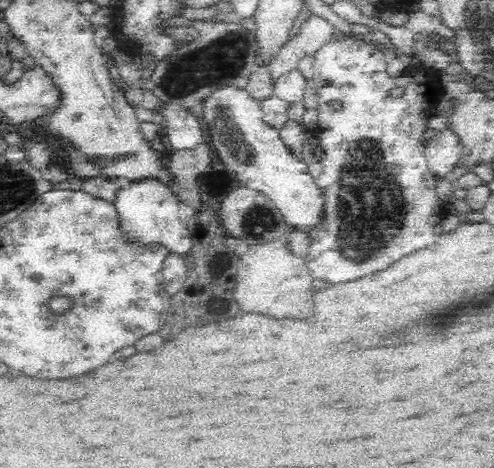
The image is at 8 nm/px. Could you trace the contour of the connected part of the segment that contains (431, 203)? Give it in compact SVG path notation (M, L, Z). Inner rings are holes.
M358 36L355 38L344 38L343 40L332 40L326 42L315 54L313 62L313 80L318 84L317 95L320 96L318 103L318 138L320 138L319 146L323 150L323 156L321 157L321 174L315 180L317 185L322 189L325 196L325 209L324 220L315 228L310 229L307 235L310 237L310 254L305 258L306 265L311 270L313 278L320 278L330 284L338 284L340 282L352 282L352 280L358 280L362 276L368 276L368 274L374 274L374 272L380 272L380 270L386 270L392 262L400 260L402 256L408 256L416 250L422 250L430 244L436 242L436 236L434 236L434 228L438 224L438 220L445 215L442 214L442 208L438 206L438 195L434 196L434 184L437 184L437 177L435 177L427 167L427 160L425 159L425 146L427 140L424 138L424 130L428 128L426 122L430 116L439 113L437 110L439 100L445 96L445 92L441 87L441 82L437 77L436 69L427 67L416 67L405 70L400 76L391 78L386 73L386 65L389 57L376 50L374 45L370 44L369 37ZM393 88L403 88L403 94L399 97L391 97L390 90ZM332 100L338 100L341 110L334 110L330 106Z

